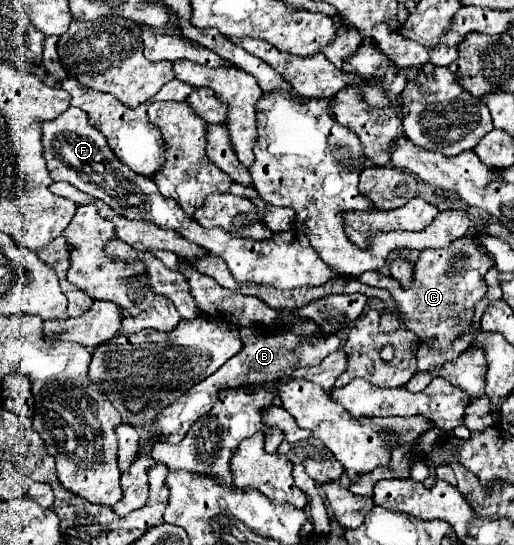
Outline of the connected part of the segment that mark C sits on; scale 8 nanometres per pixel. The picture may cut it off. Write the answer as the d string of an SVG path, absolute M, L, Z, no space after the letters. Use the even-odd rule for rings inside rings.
M462 236L454 240L448 248L442 250L422 250L418 260L414 262L414 278L408 288L402 288L394 278L382 276L376 272L360 274L362 282L374 284L378 288L386 288L394 302L400 306L400 314L382 312L382 330L390 332L394 328L410 328L422 342L428 342L436 350L446 350L456 338L472 334L470 318L474 304L486 296L486 272L494 266L494 258L486 252L484 246L474 242L472 236ZM404 316L406 322L398 318Z

